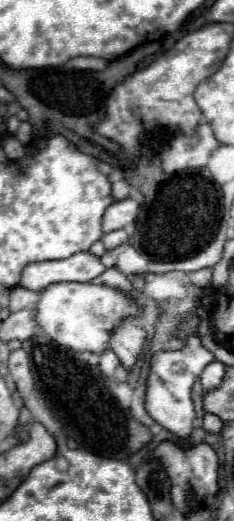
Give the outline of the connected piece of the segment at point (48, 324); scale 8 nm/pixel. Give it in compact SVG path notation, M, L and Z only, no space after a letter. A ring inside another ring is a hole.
M53 283L39 291L39 301L35 303L35 321L43 333L47 333L57 345L73 351L95 351L101 353L109 349L109 331L121 321L135 317L139 313L137 305L121 291L93 285L93 283Z

